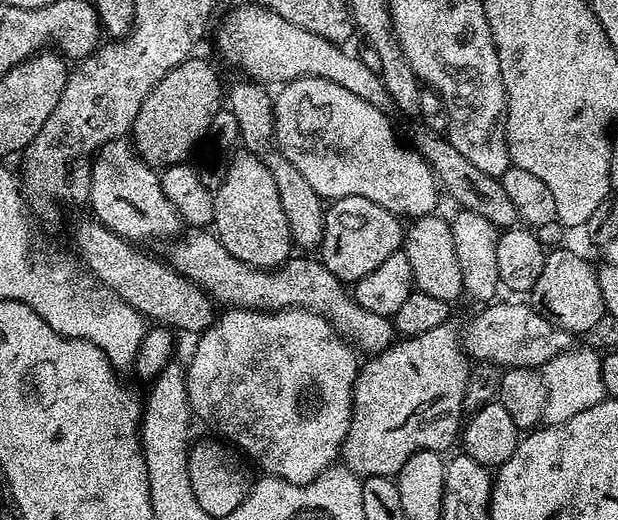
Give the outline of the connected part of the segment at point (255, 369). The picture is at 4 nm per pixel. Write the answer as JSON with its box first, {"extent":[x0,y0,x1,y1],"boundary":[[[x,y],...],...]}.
{"extent":[184,307,362,485],"boundary":[[[228,307],[217,316],[216,321],[209,329],[204,330],[195,338],[195,341],[196,350],[193,351],[188,365],[186,364],[184,382],[188,388],[188,402],[193,414],[199,420],[201,417],[210,428],[217,429],[221,433],[217,434],[225,442],[235,446],[245,458],[253,457],[264,468],[263,472],[269,477],[277,477],[295,485],[305,485],[318,479],[326,470],[337,464],[344,447],[344,440],[348,434],[348,428],[352,422],[352,388],[356,385],[356,374],[360,372],[362,361],[361,358],[356,358],[358,356],[357,350],[345,338],[341,337],[339,331],[327,319],[312,309],[265,311]]]}

